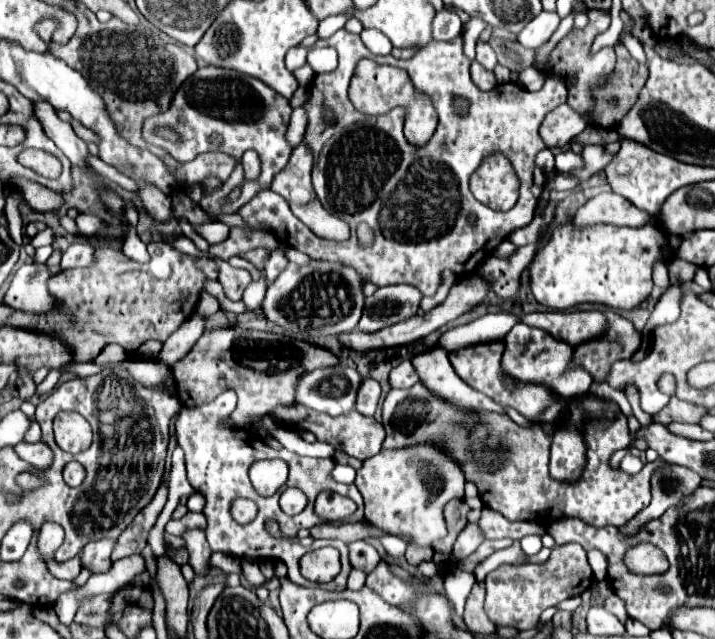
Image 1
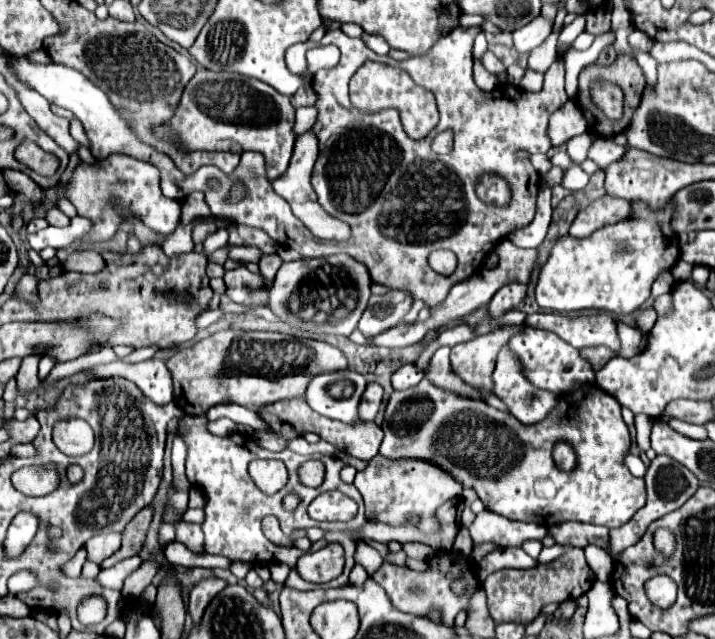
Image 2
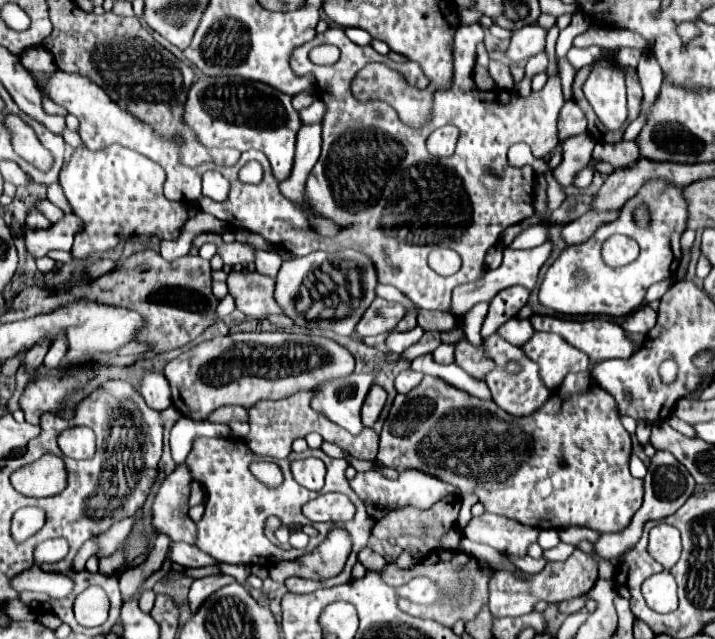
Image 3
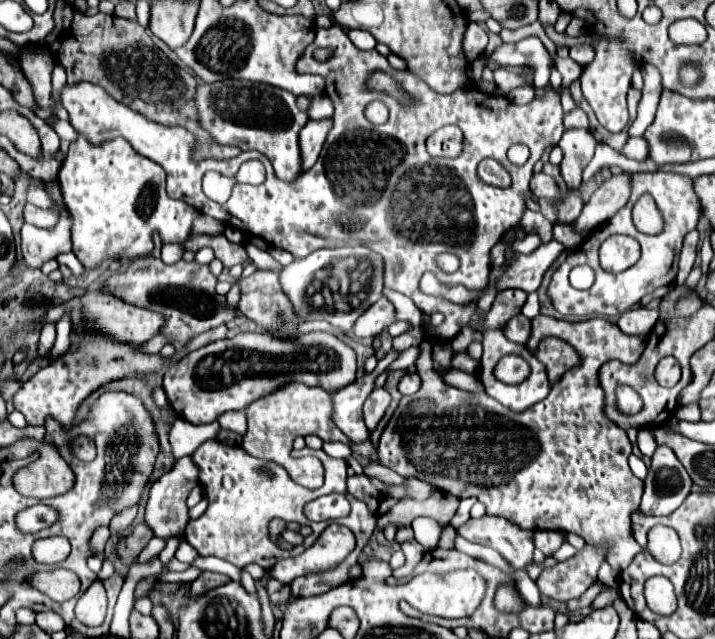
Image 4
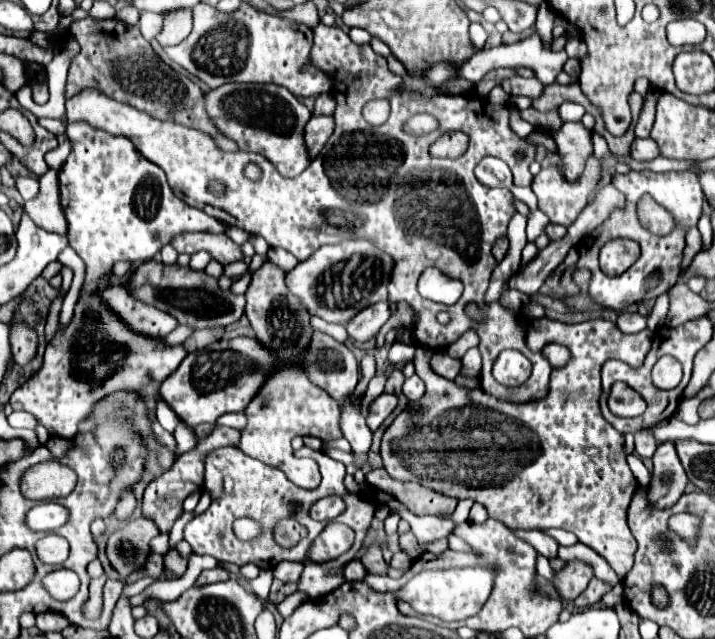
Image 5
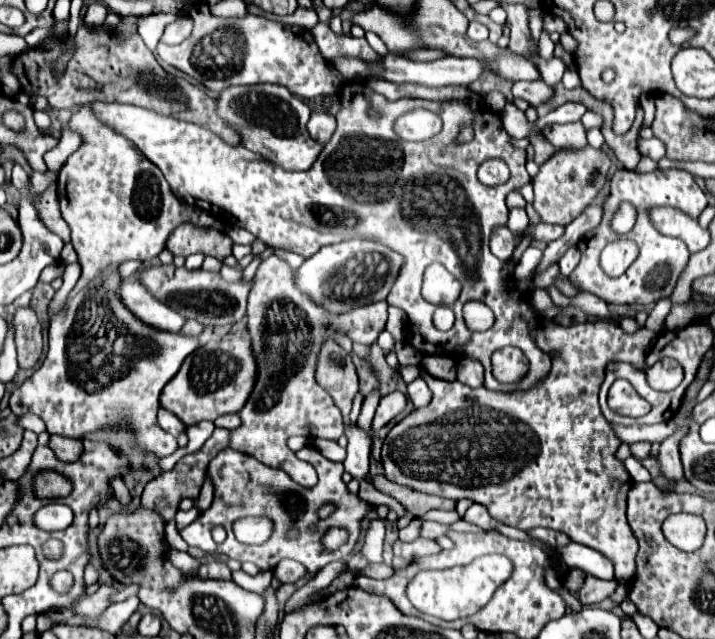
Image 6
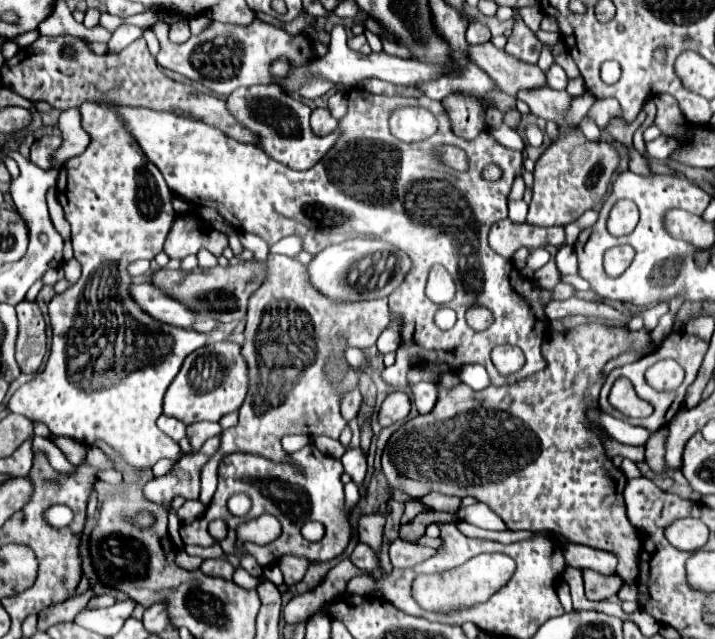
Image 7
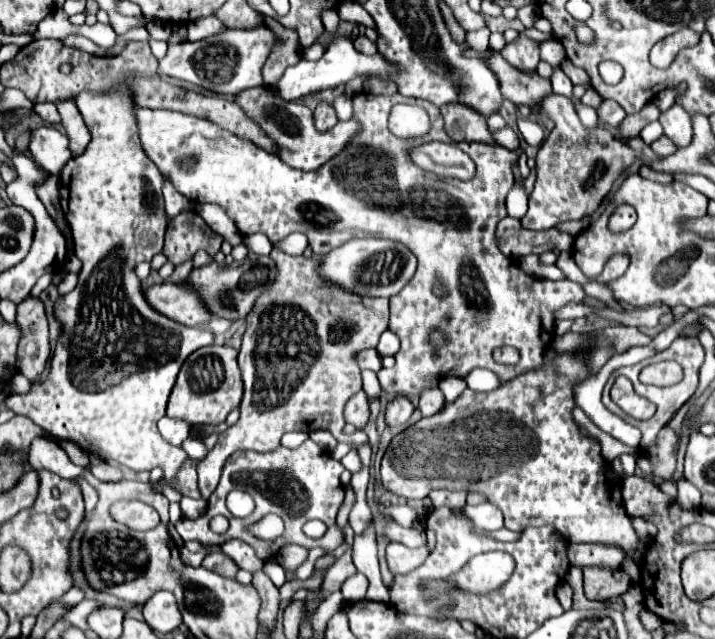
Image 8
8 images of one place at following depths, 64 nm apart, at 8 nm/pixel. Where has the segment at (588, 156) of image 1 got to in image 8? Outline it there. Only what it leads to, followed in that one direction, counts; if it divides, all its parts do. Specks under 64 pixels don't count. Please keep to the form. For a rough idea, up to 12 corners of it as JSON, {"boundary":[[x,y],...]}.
{"boundary":[[660,136],[650,144],[658,158],[670,156],[674,152],[672,140]]}

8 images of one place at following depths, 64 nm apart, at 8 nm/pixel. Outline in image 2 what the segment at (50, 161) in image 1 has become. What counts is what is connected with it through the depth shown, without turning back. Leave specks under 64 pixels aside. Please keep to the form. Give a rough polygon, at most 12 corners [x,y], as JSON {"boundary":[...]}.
{"boundary":[[32,142],[16,148],[16,160],[42,176],[58,172],[60,160]]}

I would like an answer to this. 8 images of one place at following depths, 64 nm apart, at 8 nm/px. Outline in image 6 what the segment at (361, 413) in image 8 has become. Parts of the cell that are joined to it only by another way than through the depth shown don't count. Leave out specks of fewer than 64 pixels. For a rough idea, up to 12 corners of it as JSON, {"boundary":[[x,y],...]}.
{"boundary":[[332,338],[318,352],[316,382],[348,420],[358,376]]}

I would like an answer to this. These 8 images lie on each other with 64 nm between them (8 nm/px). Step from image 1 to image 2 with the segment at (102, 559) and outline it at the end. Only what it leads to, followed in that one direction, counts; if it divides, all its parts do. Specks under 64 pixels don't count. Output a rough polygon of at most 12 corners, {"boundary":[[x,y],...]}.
{"boundary":[[96,534],[86,542],[90,562],[102,564],[118,550],[120,534]]}

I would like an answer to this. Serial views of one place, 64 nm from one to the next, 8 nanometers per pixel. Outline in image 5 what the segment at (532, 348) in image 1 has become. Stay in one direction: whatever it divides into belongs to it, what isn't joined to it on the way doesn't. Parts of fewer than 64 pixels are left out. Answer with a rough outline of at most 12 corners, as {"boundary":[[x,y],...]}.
{"boundary":[[546,344],[542,356],[552,368],[568,364],[568,348],[560,344]]}

